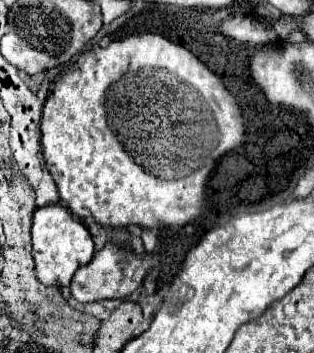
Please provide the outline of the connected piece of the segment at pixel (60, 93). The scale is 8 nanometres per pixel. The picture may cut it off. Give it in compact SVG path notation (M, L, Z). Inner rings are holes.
M141 32L129 35L124 40L114 40L106 48L94 44L86 52L78 56L78 60L70 66L64 66L60 74L52 80L48 98L42 110L42 154L48 172L52 174L62 204L80 220L90 218L98 222L100 226L106 228L130 228L130 226L140 226L140 228L182 228L196 220L206 208L208 208L208 194L206 194L206 184L208 178L216 166L216 162L236 146L244 144L244 120L242 120L242 110L238 106L238 100L234 94L222 84L222 80L204 64L198 60L196 54L192 54L188 48L164 38L162 34L154 32Z

